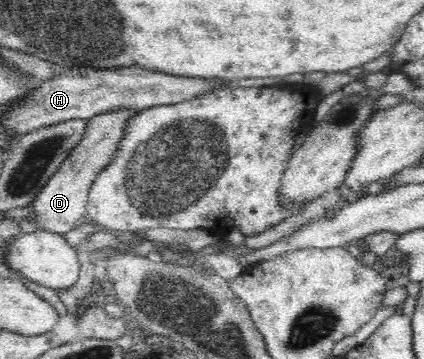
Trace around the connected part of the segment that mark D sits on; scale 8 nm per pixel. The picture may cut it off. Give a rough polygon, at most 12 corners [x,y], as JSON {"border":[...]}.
{"border":[[139,112],[87,121],[85,137],[26,206],[38,229],[65,234]]}

